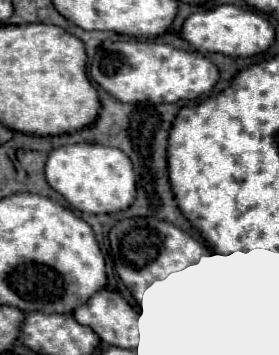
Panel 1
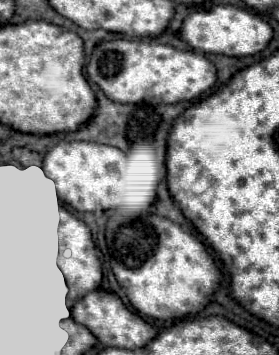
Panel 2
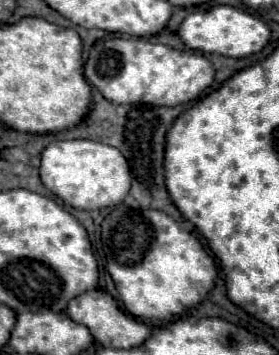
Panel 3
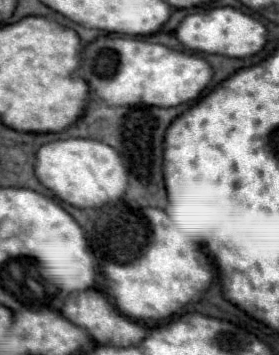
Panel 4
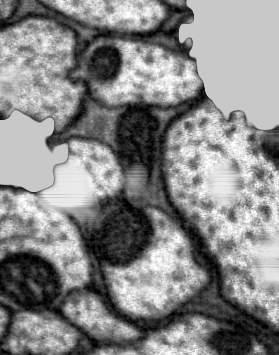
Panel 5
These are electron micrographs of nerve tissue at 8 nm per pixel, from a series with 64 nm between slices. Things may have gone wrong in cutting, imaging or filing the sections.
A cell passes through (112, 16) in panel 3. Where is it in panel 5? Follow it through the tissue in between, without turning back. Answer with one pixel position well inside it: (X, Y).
(99, 3)

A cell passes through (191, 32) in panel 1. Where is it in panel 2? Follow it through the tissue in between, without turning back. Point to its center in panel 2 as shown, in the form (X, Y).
(224, 30)

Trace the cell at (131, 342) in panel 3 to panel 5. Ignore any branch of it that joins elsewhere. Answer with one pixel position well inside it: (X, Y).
(86, 310)

